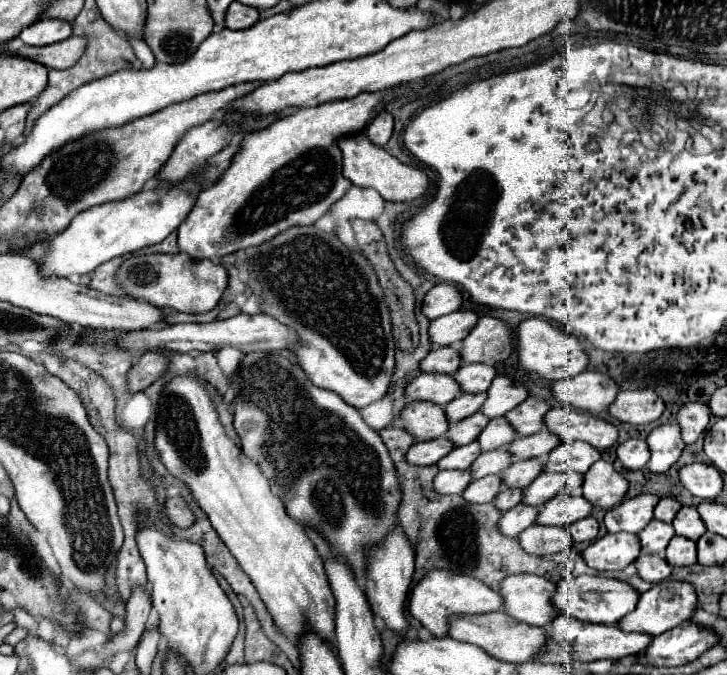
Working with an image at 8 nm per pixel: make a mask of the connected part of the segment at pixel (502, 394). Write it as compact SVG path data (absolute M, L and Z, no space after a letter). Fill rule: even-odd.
M497 375L493 379L493 385L487 391L487 401L483 403L481 411L489 419L501 417L501 415L509 413L511 409L515 409L517 405L521 405L521 401L525 401L527 397L529 397L529 393L527 393L527 389L523 385L513 383L505 375Z

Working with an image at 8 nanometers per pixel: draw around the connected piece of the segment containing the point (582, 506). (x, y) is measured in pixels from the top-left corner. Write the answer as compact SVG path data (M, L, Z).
M563 491L543 505L543 509L537 517L537 523L567 527L589 515L593 515L593 505L589 501L585 501L583 495L571 495L571 493Z

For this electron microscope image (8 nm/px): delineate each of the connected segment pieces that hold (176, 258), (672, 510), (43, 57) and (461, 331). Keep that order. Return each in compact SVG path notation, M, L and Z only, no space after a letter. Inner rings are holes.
M183 253L131 257L121 265L117 277L133 299L143 299L159 309L175 309L179 313L211 311L229 285L229 275L223 265L209 259L193 261Z
M663 497L663 499L657 503L657 507L655 507L655 519L665 521L665 523L671 523L679 509L681 509L681 503L679 503L677 499L673 499L673 497Z
M69 37L47 47L21 47L17 51L17 55L29 57L49 69L69 69L77 63L81 53L85 53L85 37Z
M455 311L453 315L443 315L439 319L431 321L429 337L433 345L453 345L457 341L463 341L473 325L479 321L479 315L475 311Z

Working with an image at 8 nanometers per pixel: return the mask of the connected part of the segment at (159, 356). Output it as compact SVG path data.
M145 351L139 357L139 363L131 367L127 381L129 381L129 391L137 393L147 389L153 381L163 377L169 369L169 359L161 351Z

